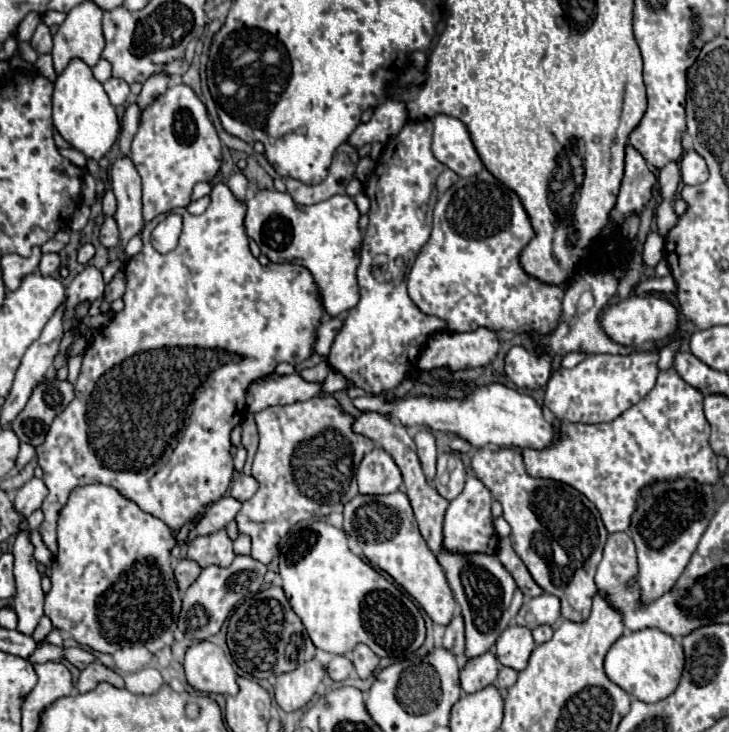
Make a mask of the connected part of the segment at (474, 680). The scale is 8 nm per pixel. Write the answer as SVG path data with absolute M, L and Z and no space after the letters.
M486 652L478 658L472 658L466 662L464 670L460 672L462 688L468 694L472 694L472 692L478 692L486 686L492 686L492 684L496 684L498 672L500 672L500 662L492 652Z

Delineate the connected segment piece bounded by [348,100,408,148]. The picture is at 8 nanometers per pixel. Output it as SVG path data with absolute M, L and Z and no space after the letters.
M384 100L372 114L368 122L358 124L358 128L350 134L348 144L354 148L362 148L370 142L386 142L396 136L400 128L406 124L406 106L398 100Z

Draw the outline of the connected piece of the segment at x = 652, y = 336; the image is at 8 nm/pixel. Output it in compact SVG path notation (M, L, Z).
M646 294L646 296L630 296L630 298L610 306L602 316L602 328L614 342L624 344L624 346L642 348L642 346L656 344L658 340L672 338L680 326L678 320L680 320L680 312L674 304L670 304L666 298Z

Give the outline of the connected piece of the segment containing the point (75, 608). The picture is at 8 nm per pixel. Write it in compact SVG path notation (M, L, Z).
M88 484L88 486L78 486L70 492L68 504L62 508L60 518L58 518L58 554L54 558L52 564L52 588L46 594L46 606L44 612L46 616L52 620L54 628L64 630L68 634L72 634L72 638L80 644L80 646L88 646L94 652L104 652L104 654L114 654L116 650L122 648L124 642L134 644L134 642L142 642L152 654L172 646L174 642L174 630L176 630L176 620L180 616L182 610L182 596L178 590L178 584L174 580L174 568L172 568L172 558L170 558L170 550L176 546L176 532L172 528L168 528L162 520L146 514L144 510L140 510L134 502L126 500L124 496L118 494L118 490L114 490L112 486L104 486L104 484Z

